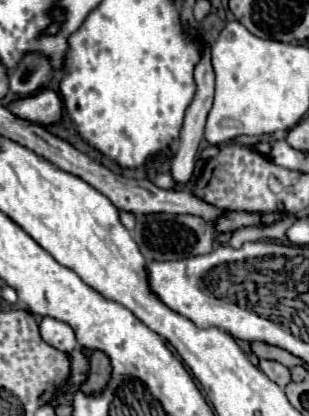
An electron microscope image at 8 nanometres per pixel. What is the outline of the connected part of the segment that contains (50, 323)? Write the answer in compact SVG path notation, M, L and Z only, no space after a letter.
M43 317L39 327L41 327L43 341L49 343L51 347L55 347L55 349L59 349L63 353L71 353L77 347L75 333L67 323L57 321L53 317Z

